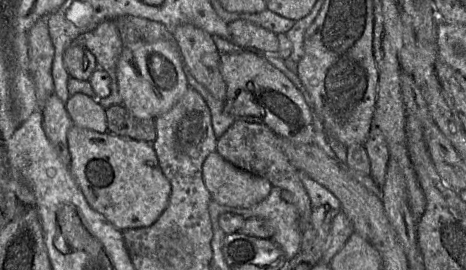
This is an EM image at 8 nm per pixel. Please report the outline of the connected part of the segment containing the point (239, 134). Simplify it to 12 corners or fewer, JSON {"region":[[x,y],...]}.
{"region":[[237,118],[217,138],[234,166],[290,191],[301,228],[312,206],[266,124]]}

